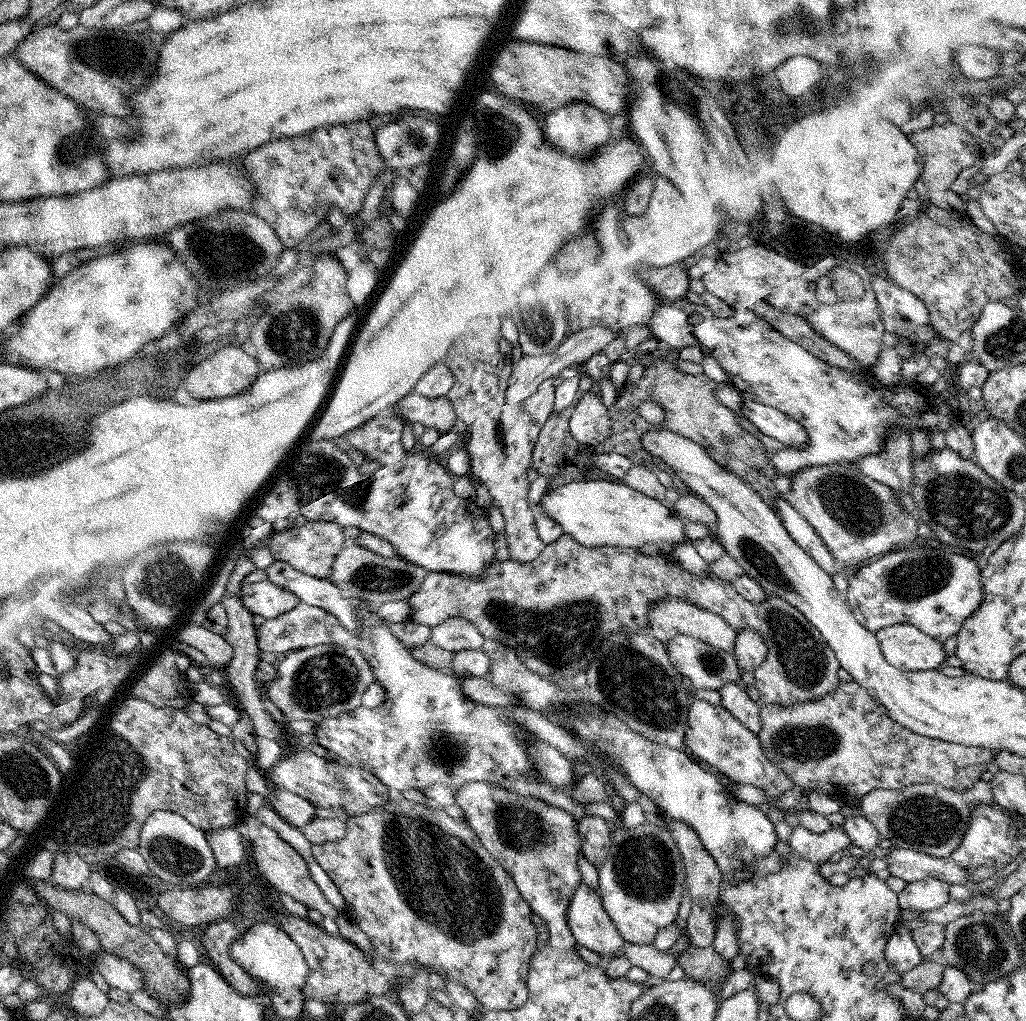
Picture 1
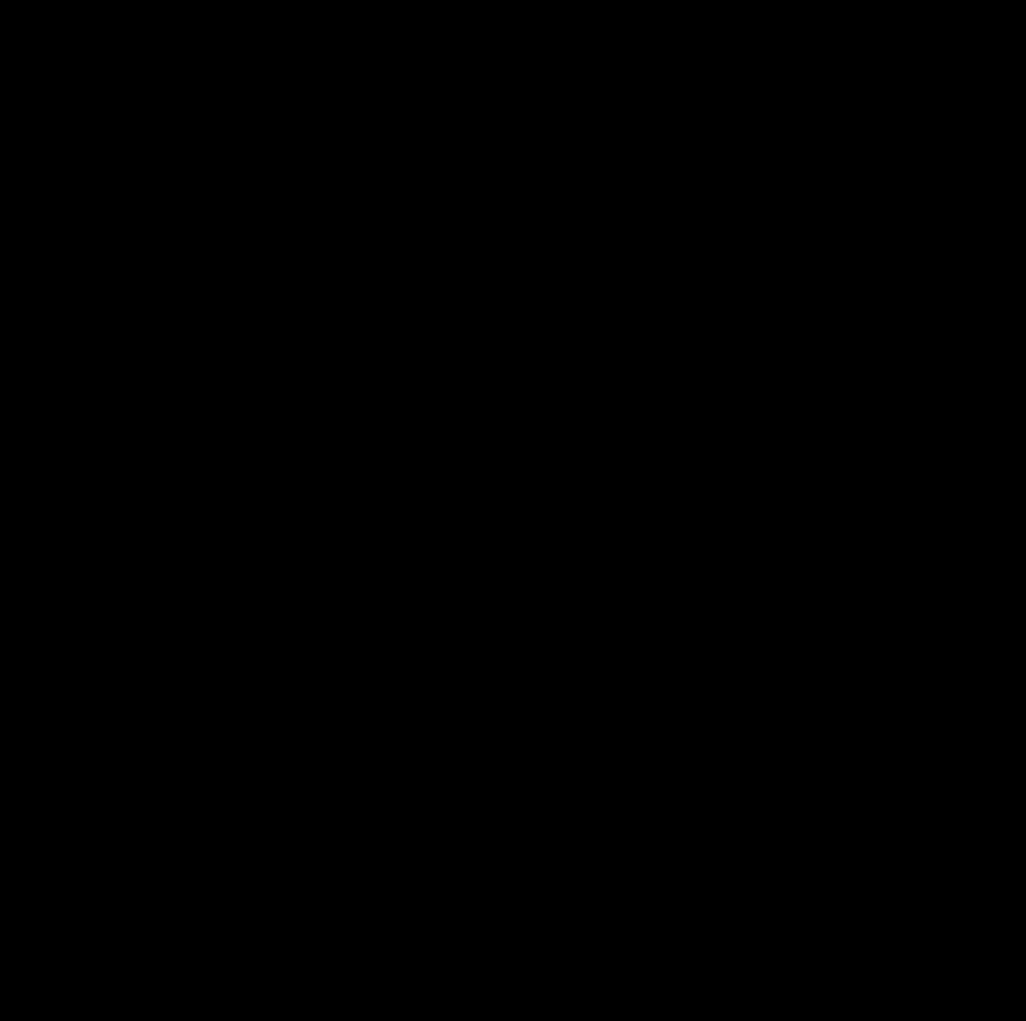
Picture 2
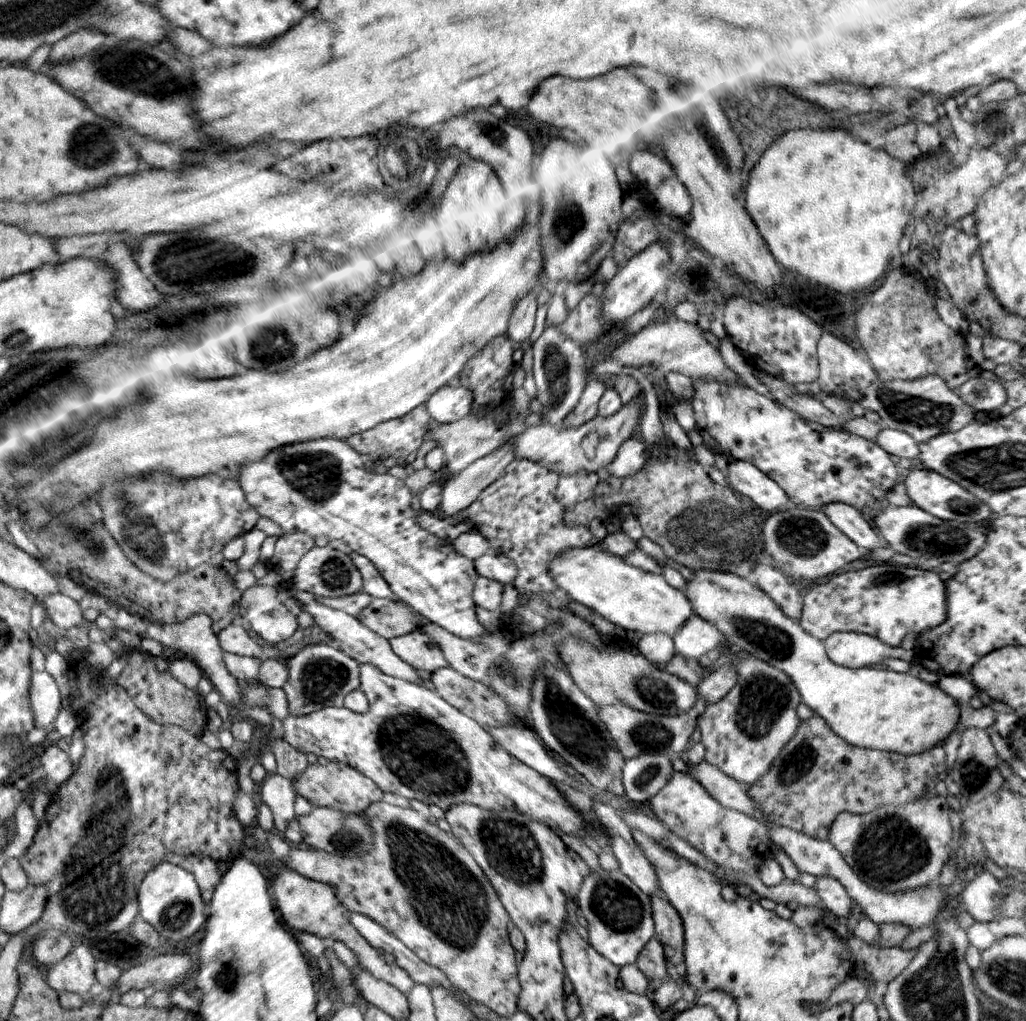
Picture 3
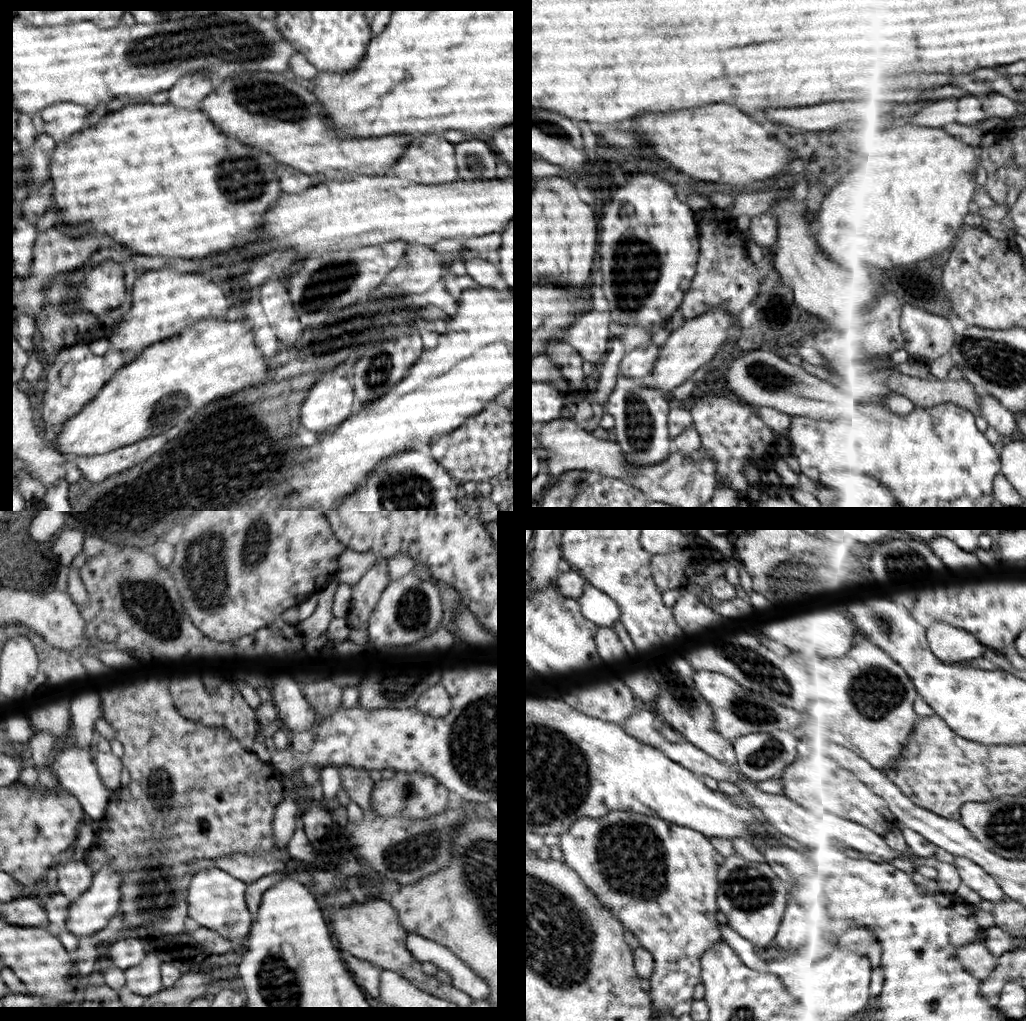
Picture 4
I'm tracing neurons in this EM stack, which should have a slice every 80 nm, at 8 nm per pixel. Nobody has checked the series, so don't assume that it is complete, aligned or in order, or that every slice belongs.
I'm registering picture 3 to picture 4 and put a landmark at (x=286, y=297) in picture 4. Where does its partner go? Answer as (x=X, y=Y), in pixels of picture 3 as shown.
(x=139, y=265)

